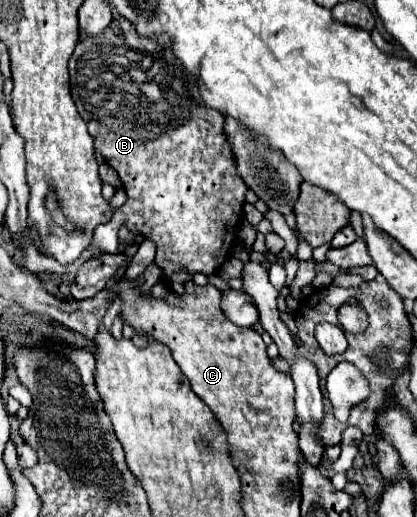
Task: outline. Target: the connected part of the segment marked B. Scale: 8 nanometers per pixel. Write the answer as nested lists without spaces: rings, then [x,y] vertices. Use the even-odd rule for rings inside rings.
[[[115,17],[109,23],[107,31],[103,31],[103,35],[91,37],[91,35],[83,35],[83,31],[79,31],[77,47],[75,47],[75,51],[73,51],[71,59],[69,59],[69,77],[71,77],[71,95],[73,95],[73,101],[77,105],[79,115],[85,119],[85,123],[89,127],[89,133],[93,135],[95,149],[99,149],[103,153],[103,157],[107,159],[107,163],[119,173],[119,179],[121,179],[123,189],[127,193],[125,205],[119,207],[113,213],[111,221],[117,221],[119,227],[127,227],[131,233],[139,233],[145,239],[149,239],[149,241],[155,243],[155,247],[157,247],[155,263],[163,269],[165,281],[169,283],[169,287],[175,293],[183,293],[183,283],[191,279],[191,273],[205,273],[205,275],[217,273],[221,269],[221,265],[231,255],[229,247],[235,241],[237,223],[239,223],[239,219],[243,215],[243,203],[245,203],[247,185],[243,183],[243,179],[235,171],[235,159],[233,159],[233,153],[231,153],[231,145],[227,143],[227,137],[223,133],[223,115],[219,115],[219,111],[211,111],[211,109],[203,107],[195,75],[191,75],[189,71],[185,71],[185,67],[179,63],[179,59],[175,59],[175,55],[173,55],[171,49],[161,47],[153,39],[149,41],[143,35],[137,35],[137,31],[135,31],[135,27],[133,27],[133,23],[129,19]],[[113,63],[117,63],[117,75],[109,69],[109,65],[113,65]]]

